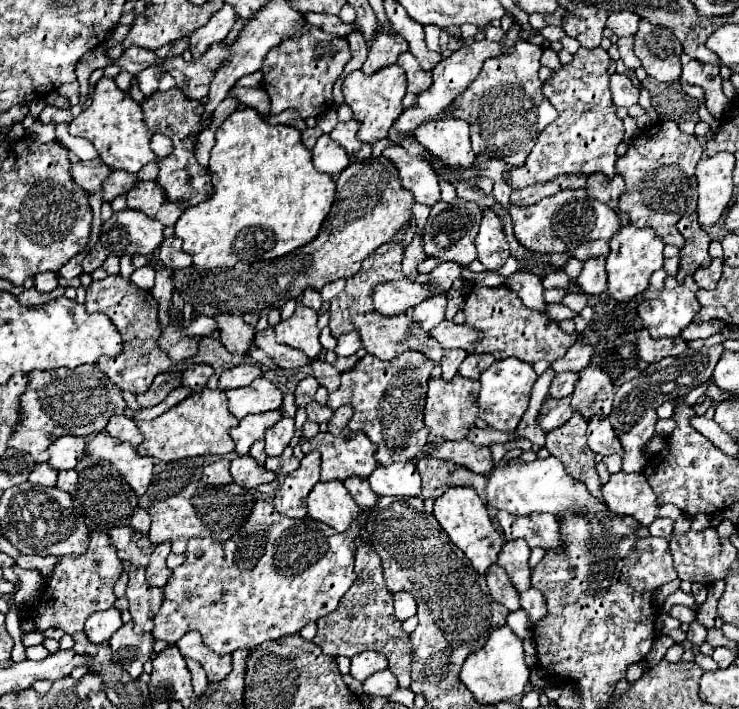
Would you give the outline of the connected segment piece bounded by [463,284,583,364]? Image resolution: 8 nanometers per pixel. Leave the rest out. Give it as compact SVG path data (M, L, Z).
M473 286L471 292L467 294L467 304L465 304L465 318L469 326L481 330L485 338L477 344L477 354L479 352L489 352L495 356L495 360L505 360L505 358L519 358L523 362L537 362L537 360L547 360L555 362L559 356L567 354L567 348L575 344L583 334L563 334L559 324L551 320L547 314L529 310L523 306L521 298L507 286Z

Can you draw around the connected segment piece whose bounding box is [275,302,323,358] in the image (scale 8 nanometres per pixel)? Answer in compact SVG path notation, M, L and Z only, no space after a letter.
M301 302L297 304L297 310L289 320L279 322L275 326L275 334L277 334L279 344L297 348L305 352L309 358L317 358L323 348L319 344L321 330L317 326L317 312L303 306Z

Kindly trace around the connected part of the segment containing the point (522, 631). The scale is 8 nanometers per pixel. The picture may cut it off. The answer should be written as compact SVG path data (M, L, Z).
M523 608L511 612L509 618L507 618L507 624L509 624L509 626L513 628L513 632L515 632L519 638L523 638L523 640L527 640L527 638L533 636L533 624L531 624L531 620L527 620L527 612L523 612Z

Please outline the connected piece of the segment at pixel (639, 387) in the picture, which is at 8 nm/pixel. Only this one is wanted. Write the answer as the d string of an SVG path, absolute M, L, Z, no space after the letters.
M717 344L717 346L701 348L701 350L687 350L675 358L673 356L663 358L661 362L649 364L645 370L639 372L639 376L635 376L631 382L625 382L621 388L617 388L609 420L625 448L623 472L627 472L627 474L641 472L647 464L647 460L643 456L643 446L655 434L655 422L657 422L655 406L663 404L667 400L673 400L675 396L685 396L693 388L709 382L711 372L713 372L715 364L719 362L721 352L723 352L723 346Z

